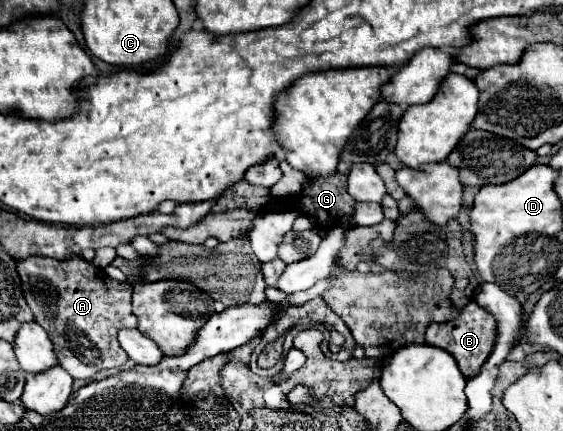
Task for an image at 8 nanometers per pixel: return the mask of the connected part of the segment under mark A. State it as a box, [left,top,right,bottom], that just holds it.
[17,257,137,381]

